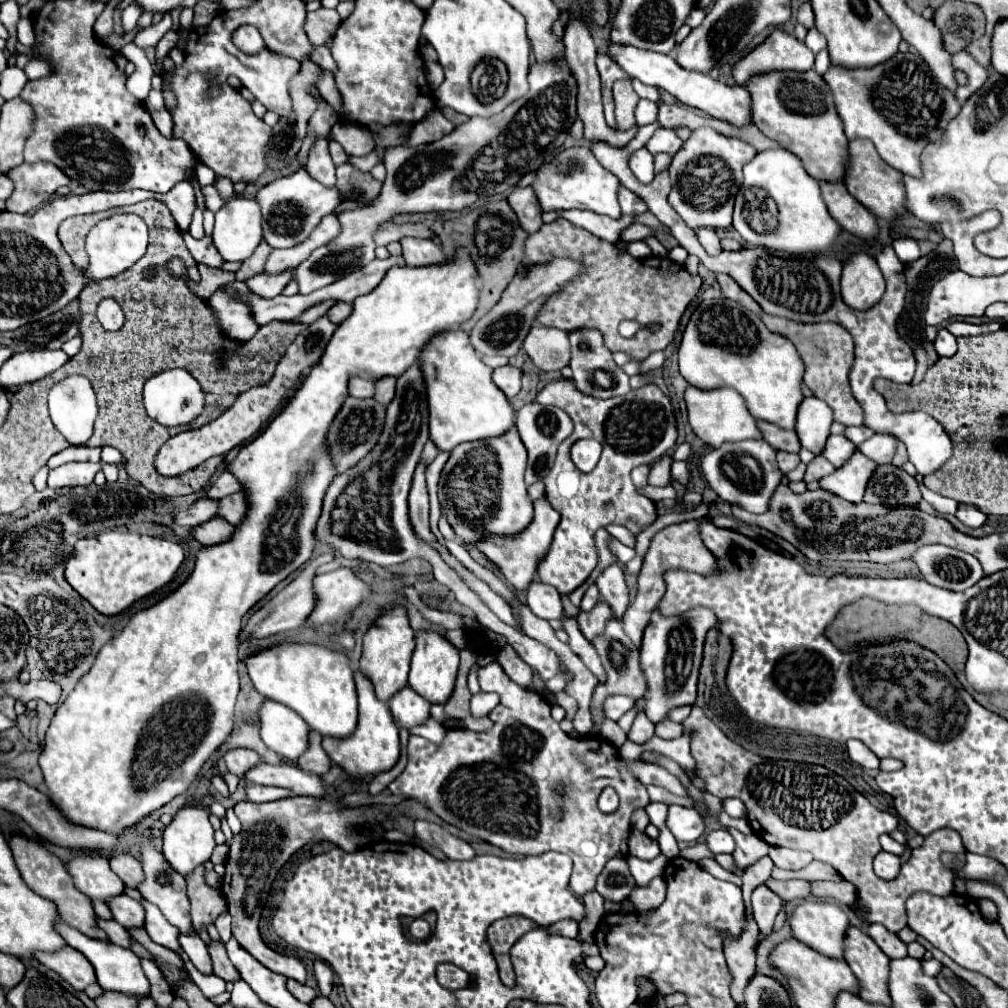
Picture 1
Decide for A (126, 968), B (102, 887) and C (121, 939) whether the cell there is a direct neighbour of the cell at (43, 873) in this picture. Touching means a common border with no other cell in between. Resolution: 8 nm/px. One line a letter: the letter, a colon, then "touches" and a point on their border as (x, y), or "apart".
A: touches (84, 933)
B: touches (75, 884)
C: touches (103, 930)

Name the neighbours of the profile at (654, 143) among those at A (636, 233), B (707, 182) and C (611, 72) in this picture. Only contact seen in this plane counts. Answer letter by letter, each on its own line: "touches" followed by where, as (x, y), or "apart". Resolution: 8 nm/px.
A: apart
B: touches (679, 148)
C: apart

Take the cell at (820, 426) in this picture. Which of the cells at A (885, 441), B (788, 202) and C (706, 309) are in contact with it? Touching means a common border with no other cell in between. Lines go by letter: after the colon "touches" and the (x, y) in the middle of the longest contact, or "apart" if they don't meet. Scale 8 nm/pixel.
A: apart
B: apart
C: touches (796, 413)

